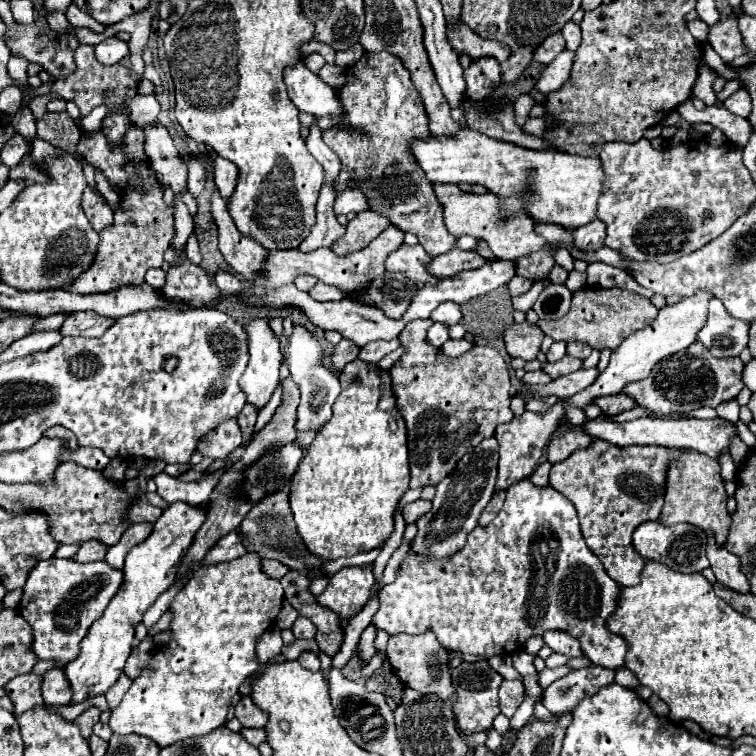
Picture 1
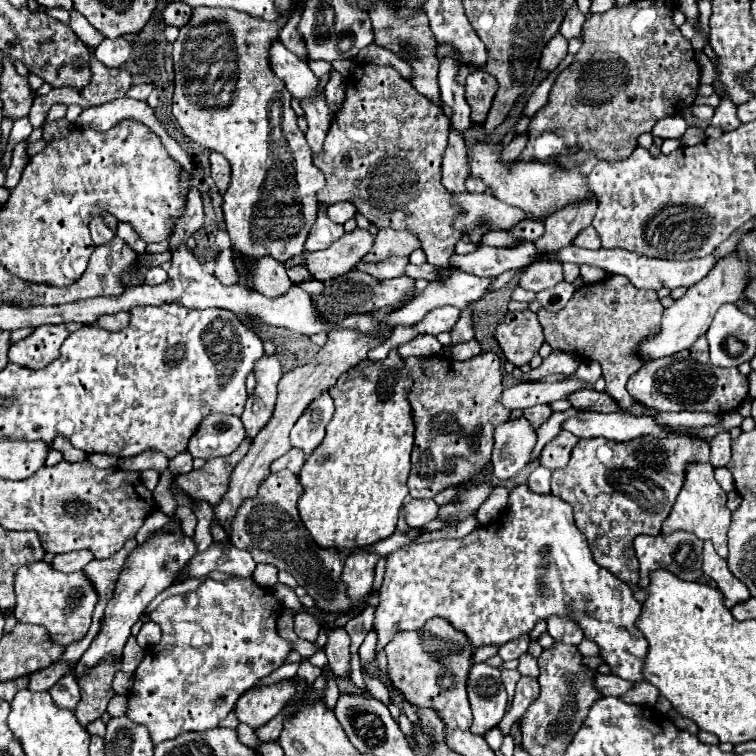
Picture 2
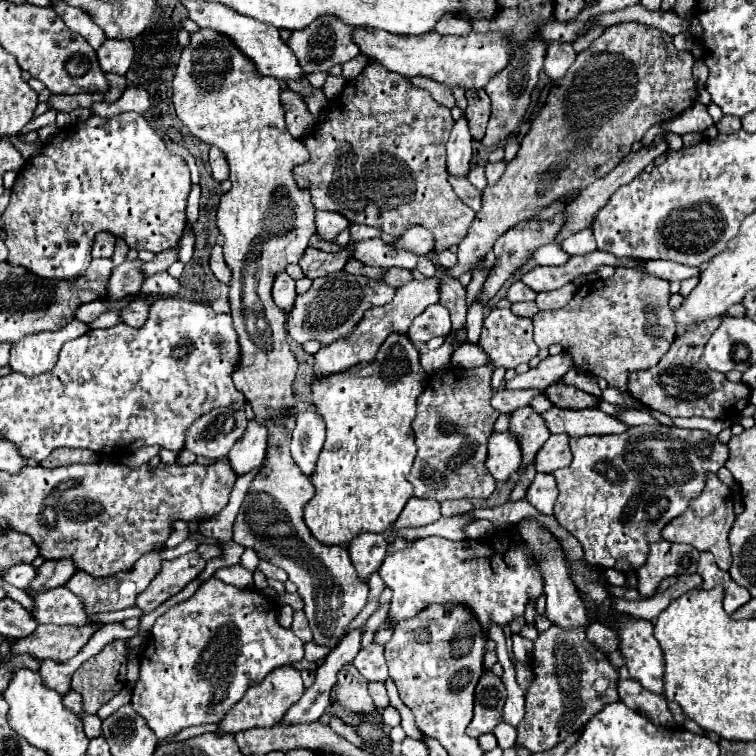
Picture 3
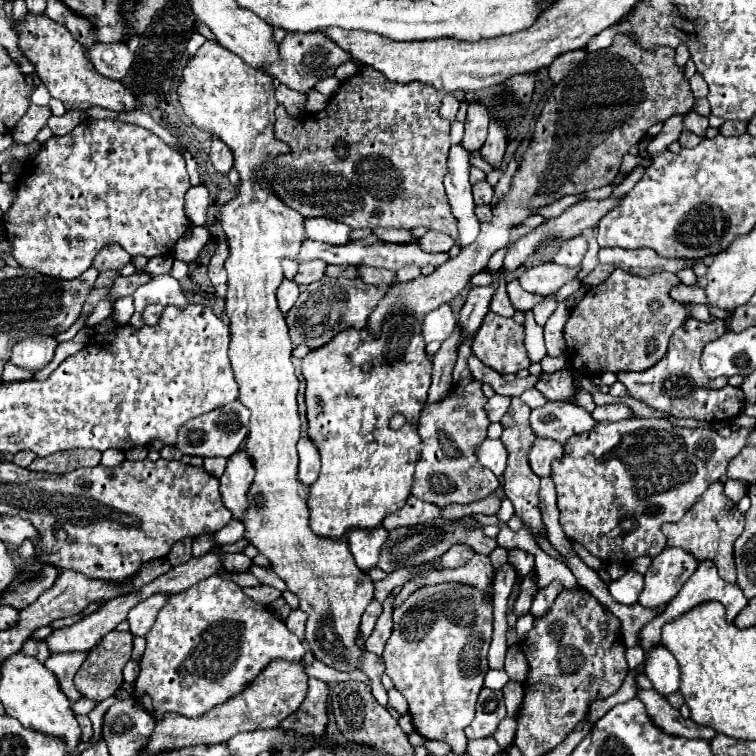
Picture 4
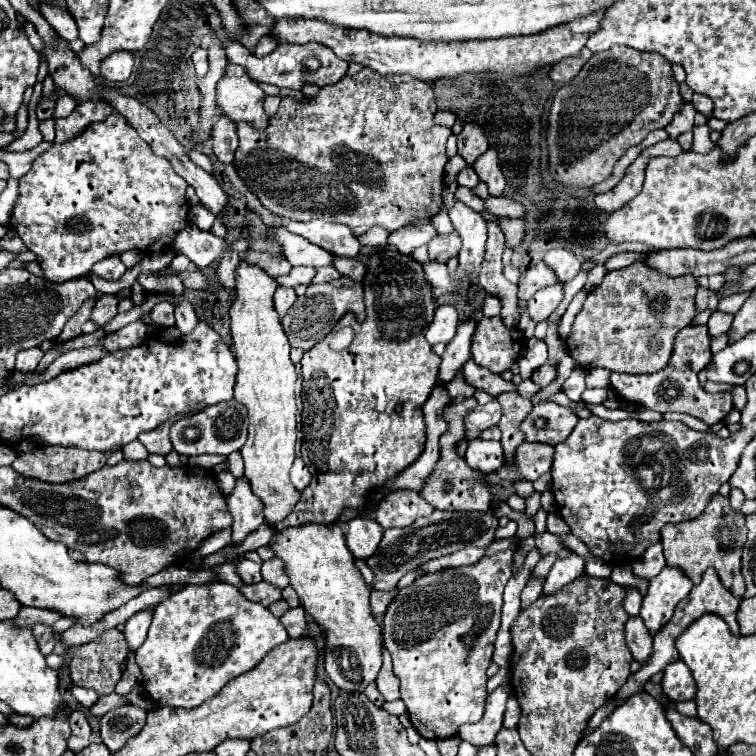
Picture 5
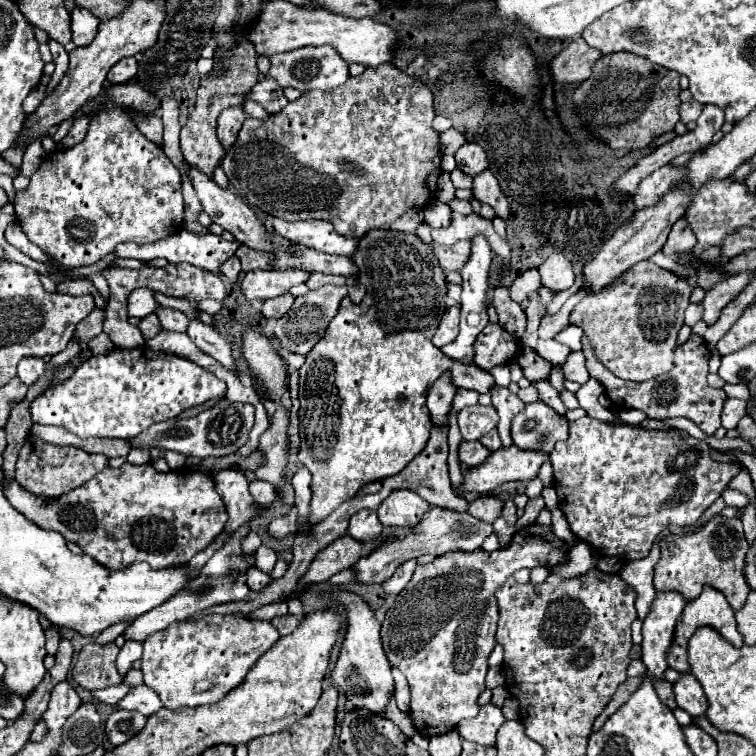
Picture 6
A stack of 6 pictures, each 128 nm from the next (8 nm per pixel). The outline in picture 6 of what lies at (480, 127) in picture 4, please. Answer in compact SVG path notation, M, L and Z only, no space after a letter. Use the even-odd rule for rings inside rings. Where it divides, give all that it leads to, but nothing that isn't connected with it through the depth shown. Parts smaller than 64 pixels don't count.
M466 142L454 156L456 156L458 168L468 176L476 176L488 168L488 158L478 144Z

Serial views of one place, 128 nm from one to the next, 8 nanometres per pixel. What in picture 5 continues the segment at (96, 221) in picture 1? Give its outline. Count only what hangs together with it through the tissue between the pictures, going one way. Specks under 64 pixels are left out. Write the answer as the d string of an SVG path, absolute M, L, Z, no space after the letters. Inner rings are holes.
M108 256L104 260L100 260L100 264L94 264L92 272L100 278L106 278L106 280L118 280L122 278L122 274L126 272L128 268L122 264L122 260L118 256Z

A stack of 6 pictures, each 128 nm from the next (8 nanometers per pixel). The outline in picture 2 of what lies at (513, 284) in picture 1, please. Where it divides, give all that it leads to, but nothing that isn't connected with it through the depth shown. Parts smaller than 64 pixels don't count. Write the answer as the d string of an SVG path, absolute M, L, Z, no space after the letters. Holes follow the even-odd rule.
M536 262L522 272L518 286L532 290L532 292L540 292L546 288L554 288L562 280L564 280L562 264L558 264L558 262Z

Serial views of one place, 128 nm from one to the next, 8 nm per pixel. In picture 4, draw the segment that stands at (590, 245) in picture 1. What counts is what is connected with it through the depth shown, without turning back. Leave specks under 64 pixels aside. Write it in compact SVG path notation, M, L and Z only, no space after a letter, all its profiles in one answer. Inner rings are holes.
M576 236L560 246L560 250L554 254L552 262L562 264L562 266L580 266L584 254L586 254L588 242L584 236Z

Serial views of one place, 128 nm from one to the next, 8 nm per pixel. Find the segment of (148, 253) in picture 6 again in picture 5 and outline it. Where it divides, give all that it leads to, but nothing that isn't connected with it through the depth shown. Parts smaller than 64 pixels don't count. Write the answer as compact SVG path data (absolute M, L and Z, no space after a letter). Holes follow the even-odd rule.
M190 224L188 228L184 228L184 232L176 234L172 248L176 254L184 254L194 266L206 268L224 252L232 250L244 254L248 250L248 240L240 238L236 242L226 242L222 238L216 238L212 232L204 232ZM284 226L272 230L272 240L276 240L282 248L282 256L292 264L292 266L312 266L312 268L320 268L320 266L328 266L332 264L332 254L326 252L324 248L308 242L302 236L290 234Z

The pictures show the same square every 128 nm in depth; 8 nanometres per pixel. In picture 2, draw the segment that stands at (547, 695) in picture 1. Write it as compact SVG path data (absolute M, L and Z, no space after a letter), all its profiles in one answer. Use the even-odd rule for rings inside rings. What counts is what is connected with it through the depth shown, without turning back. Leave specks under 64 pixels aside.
M598 674L596 676L596 688L604 694L604 696L622 696L626 694L634 684L628 680L622 680L616 674Z

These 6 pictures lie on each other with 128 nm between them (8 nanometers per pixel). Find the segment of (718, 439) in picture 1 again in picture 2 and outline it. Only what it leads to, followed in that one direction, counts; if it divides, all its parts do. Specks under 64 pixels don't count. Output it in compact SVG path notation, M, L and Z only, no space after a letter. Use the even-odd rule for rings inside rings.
M582 412L578 416L572 416L568 418L564 424L562 424L564 430L572 432L574 436L578 438L596 438L596 436L604 436L608 440L616 440L616 442L628 442L632 438L638 438L638 436L646 436L646 434L652 434L656 436L658 440L660 438L666 438L670 434L676 434L672 430L662 430L654 424L654 418L650 416L630 416L628 412L614 412L614 414L596 414L596 412Z

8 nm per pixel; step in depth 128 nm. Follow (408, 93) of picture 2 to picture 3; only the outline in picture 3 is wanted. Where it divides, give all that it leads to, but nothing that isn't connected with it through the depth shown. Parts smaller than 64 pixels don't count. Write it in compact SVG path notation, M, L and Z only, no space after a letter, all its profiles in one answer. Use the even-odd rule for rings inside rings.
M370 62L354 80L348 80L342 94L336 96L326 110L326 120L312 134L302 138L310 152L310 160L294 168L296 184L308 188L316 210L340 212L350 224L380 228L382 232L400 236L410 226L424 226L436 238L434 254L460 244L474 220L474 210L468 208L448 184L446 172L446 140L452 130L450 110L438 104L426 90L416 88L404 76L388 72L376 62ZM436 266L436 276L442 280L440 282L440 304L446 306L452 316L452 332L450 334L456 334L466 324L466 312L468 312L466 288L458 280L450 278L442 266Z

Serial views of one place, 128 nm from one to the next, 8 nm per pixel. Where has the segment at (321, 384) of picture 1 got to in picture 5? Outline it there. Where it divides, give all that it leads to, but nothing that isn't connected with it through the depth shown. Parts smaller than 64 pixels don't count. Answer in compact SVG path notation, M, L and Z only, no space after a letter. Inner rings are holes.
M296 458L296 460L294 460L294 464L292 464L292 472L290 472L290 478L292 478L292 484L296 486L298 492L302 492L302 490L310 484L312 474L308 472L308 468L306 468L306 464L304 464L302 458Z

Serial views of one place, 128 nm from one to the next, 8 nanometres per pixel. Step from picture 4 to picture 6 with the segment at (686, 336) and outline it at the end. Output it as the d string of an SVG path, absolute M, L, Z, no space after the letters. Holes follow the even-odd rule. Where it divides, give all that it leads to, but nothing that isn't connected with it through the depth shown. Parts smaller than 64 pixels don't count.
M692 334L686 344L676 348L672 372L666 372L664 376L656 376L648 382L628 382L628 380L620 380L620 378L612 376L612 372L608 372L600 364L600 360L596 360L594 348L586 336L582 336L582 352L586 356L586 368L588 368L590 376L596 378L604 386L606 396L618 410L636 408L636 410L642 410L648 418L682 416L682 418L692 420L706 436L714 436L714 432L720 428L720 412L722 412L722 406L726 400L726 392L708 386L706 376L708 376L710 350L708 350L704 338Z

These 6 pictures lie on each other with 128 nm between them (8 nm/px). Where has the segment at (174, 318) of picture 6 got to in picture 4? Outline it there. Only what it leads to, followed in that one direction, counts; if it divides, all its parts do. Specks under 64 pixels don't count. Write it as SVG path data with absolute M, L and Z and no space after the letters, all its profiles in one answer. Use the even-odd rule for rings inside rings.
M148 306L148 308L144 310L144 314L142 314L142 320L144 320L148 326L158 324L158 320L160 320L160 312L162 312L162 310L164 310L162 306Z

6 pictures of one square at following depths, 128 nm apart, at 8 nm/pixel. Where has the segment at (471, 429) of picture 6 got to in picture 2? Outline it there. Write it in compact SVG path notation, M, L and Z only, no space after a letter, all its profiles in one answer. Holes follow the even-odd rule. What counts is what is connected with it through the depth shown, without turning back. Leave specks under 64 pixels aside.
M568 378L564 382L554 382L554 384L546 384L546 382L528 382L528 384L516 384L512 388L506 388L502 392L502 404L508 410L514 408L528 408L528 406L536 406L536 404L548 404L560 398L568 398L568 394L584 388L586 384L576 380L576 378Z

